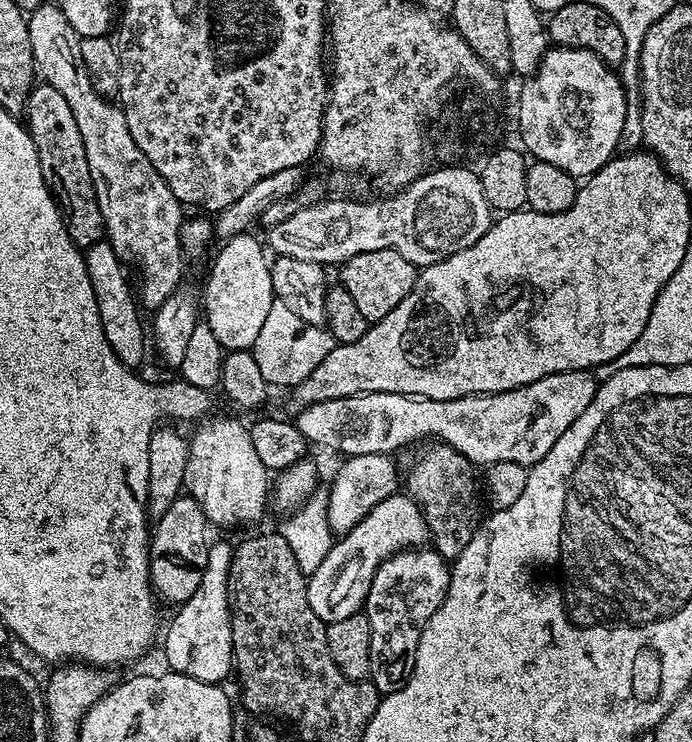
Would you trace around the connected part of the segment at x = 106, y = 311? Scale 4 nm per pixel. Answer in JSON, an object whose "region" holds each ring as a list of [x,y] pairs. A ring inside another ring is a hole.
{"region":[[[104,238],[89,246],[84,252],[84,261],[90,274],[90,286],[94,286],[94,302],[98,304],[98,318],[102,318],[102,334],[106,334],[110,350],[114,350],[114,354],[127,368],[139,369],[139,364],[144,360],[146,324],[145,321],[144,324],[140,321],[141,309],[138,307],[133,285],[132,288],[128,285],[128,276],[124,273],[125,261],[120,259],[114,246]]]}

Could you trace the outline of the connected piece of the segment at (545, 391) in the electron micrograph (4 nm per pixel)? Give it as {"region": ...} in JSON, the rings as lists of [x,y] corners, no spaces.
{"region":[[[581,370],[550,374],[538,382],[530,382],[514,390],[449,400],[385,392],[358,394],[346,398],[330,398],[326,402],[314,402],[295,413],[294,423],[309,445],[317,444],[320,448],[341,452],[340,456],[344,458],[364,454],[396,454],[399,448],[404,448],[415,440],[427,441],[429,438],[435,438],[439,443],[449,444],[451,448],[458,450],[458,454],[462,454],[474,466],[500,462],[531,466],[537,464],[546,454],[550,454],[550,446],[554,446],[554,442],[558,442],[558,438],[562,438],[562,434],[566,434],[569,426],[576,421],[578,414],[582,414],[582,410],[590,406],[597,387],[595,375],[591,371]]]}

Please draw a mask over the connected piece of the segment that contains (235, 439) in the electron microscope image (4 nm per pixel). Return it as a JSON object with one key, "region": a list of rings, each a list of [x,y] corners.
{"region":[[[211,417],[203,421],[196,434],[189,439],[189,454],[184,472],[183,489],[201,506],[207,521],[214,527],[230,528],[248,524],[261,518],[270,502],[270,472],[256,453],[249,427],[232,418]]]}

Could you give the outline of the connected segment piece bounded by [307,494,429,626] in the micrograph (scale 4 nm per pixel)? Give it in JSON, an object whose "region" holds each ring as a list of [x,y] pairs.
{"region":[[[395,494],[384,498],[353,529],[333,543],[326,558],[322,558],[322,566],[307,577],[310,610],[314,610],[326,626],[359,613],[368,597],[368,583],[381,562],[395,552],[419,548],[428,539],[428,523],[411,496]]]}

